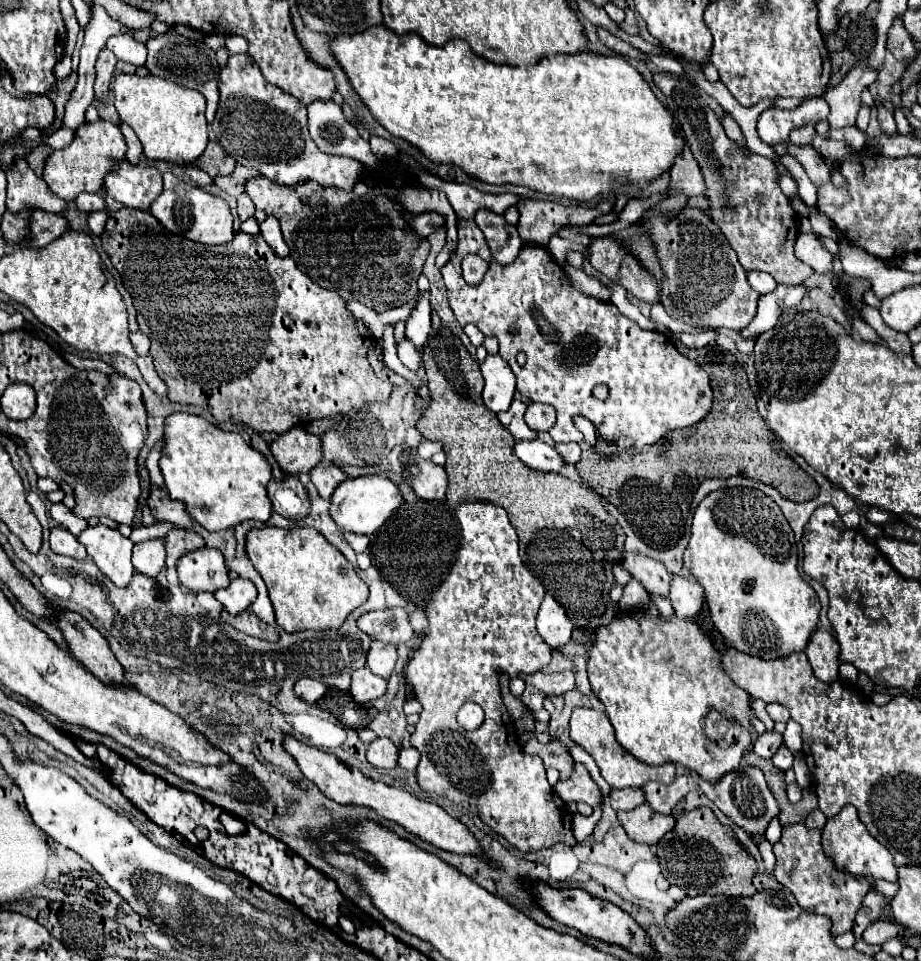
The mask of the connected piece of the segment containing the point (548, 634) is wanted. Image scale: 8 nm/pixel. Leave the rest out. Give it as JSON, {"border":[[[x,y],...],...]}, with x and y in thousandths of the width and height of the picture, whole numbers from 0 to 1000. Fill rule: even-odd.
{"border":[[[592,618],[585,639],[583,639],[583,658],[598,674],[609,674],[620,664],[622,649],[613,635],[603,626],[598,618]]]}

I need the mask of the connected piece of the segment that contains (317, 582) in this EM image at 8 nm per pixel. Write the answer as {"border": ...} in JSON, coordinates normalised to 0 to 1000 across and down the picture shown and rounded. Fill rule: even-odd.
{"border":[[[277,549],[268,556],[268,579],[275,585],[277,593],[283,597],[283,601],[290,608],[292,622],[299,633],[301,649],[309,658],[322,658],[322,656],[353,656],[353,653],[368,653],[379,639],[396,629],[401,622],[398,608],[388,599],[379,583],[344,552],[340,549]]]}

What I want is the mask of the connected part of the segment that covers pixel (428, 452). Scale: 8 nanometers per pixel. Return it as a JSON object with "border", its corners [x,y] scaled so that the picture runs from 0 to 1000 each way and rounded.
{"border":[[[463,457],[457,458],[457,462],[455,462],[455,472],[459,475],[459,477],[468,477],[474,470],[479,470],[481,468],[481,462],[479,460],[468,460]]]}

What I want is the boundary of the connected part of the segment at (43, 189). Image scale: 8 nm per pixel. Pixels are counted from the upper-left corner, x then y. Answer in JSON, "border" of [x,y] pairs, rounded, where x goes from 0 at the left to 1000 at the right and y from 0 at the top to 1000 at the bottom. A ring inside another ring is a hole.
{"border":[[[18,164],[14,173],[8,175],[8,216],[18,221],[18,216],[27,214],[62,223],[73,221],[73,210],[55,204],[49,187],[42,185],[27,166]]]}

